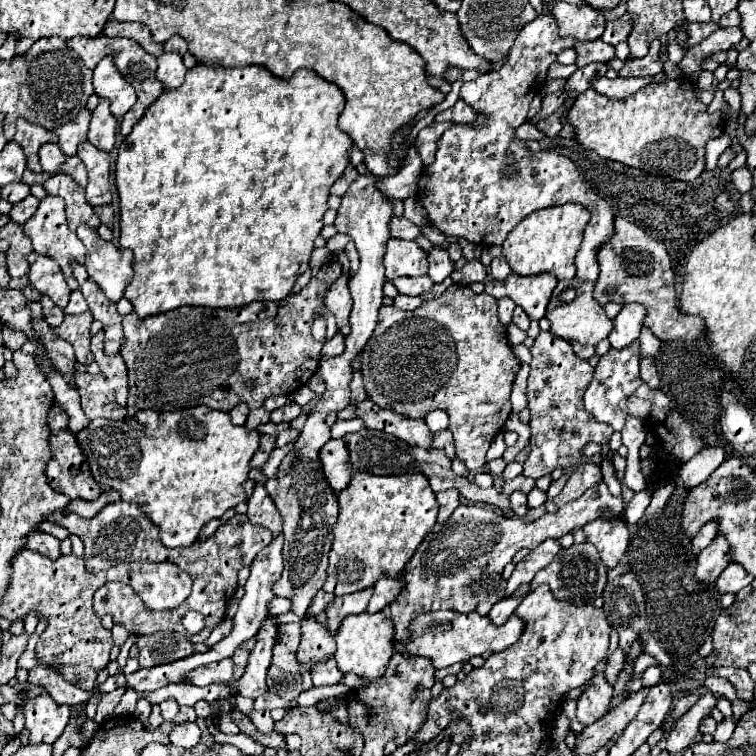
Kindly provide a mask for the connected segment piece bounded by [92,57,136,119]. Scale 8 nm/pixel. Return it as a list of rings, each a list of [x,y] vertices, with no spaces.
[[[104,57],[96,65],[92,83],[94,83],[94,91],[98,97],[110,99],[110,103],[112,103],[110,111],[118,119],[122,119],[124,113],[136,103],[134,87],[122,77],[122,73],[118,73],[112,57]]]

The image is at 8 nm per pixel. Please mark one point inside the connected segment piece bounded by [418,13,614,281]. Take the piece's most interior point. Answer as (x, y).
(484, 181)

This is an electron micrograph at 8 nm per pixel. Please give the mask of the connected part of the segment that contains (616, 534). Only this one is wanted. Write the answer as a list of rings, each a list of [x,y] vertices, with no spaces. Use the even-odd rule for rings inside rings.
[[[594,519],[594,521],[586,523],[582,529],[584,529],[586,541],[598,549],[600,561],[608,569],[616,567],[628,547],[628,539],[630,539],[626,521],[624,519],[618,519],[618,521]]]

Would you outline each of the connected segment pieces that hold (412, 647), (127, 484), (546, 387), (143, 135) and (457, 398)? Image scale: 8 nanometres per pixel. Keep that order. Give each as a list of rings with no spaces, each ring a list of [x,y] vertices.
[[[430,611],[410,621],[410,641],[402,643],[402,649],[408,657],[426,657],[432,661],[434,669],[444,669],[454,663],[468,661],[474,655],[482,655],[484,651],[504,651],[518,641],[522,629],[524,623],[516,615],[512,615],[502,627],[496,627],[488,617],[480,617],[478,613]]]
[[[206,405],[180,411],[138,411],[132,421],[102,421],[94,419],[88,427],[74,433],[78,445],[90,465],[90,473],[96,483],[112,487],[128,503],[140,505],[140,509],[160,529],[162,545],[174,549],[192,545],[198,539],[202,525],[214,517],[222,517],[226,509],[246,501],[242,483],[248,479],[248,461],[258,449],[260,433],[236,427],[230,415],[214,411]]]
[[[540,331],[534,341],[530,377],[528,377],[528,409],[530,409],[530,455],[524,463],[522,475],[538,479],[550,475],[554,469],[568,469],[564,463],[578,463],[582,459],[582,449],[588,443],[606,445],[614,429],[610,425],[594,421],[584,405],[582,395],[592,381],[594,369],[586,359],[580,359],[568,341],[554,337],[550,331]]]
[[[196,65],[186,73],[186,81],[180,89],[162,93],[148,107],[144,117],[134,125],[132,133],[122,141],[114,171],[120,206],[119,246],[122,249],[131,249],[134,254],[134,279],[124,293],[124,297],[134,305],[134,313],[146,319],[150,315],[166,313],[184,305],[246,307],[256,299],[284,299],[292,291],[292,285],[300,275],[300,267],[302,273],[308,269],[314,239],[322,229],[322,215],[328,209],[328,189],[350,163],[348,149],[352,145],[352,139],[338,127],[338,115],[342,109],[342,91],[334,83],[318,79],[318,75],[308,69],[296,71],[290,79],[280,79],[258,65],[246,65],[236,69]]]
[[[452,285],[440,297],[422,301],[416,311],[400,311],[382,305],[374,335],[362,351],[362,375],[368,399],[382,409],[392,409],[404,417],[422,419],[434,409],[444,409],[450,415],[450,431],[454,435],[456,455],[466,463],[470,473],[476,473],[486,463],[486,451],[496,433],[504,427],[510,415],[510,391],[520,371],[520,361],[514,357],[506,339],[506,327],[498,321],[498,303],[494,297],[476,295],[466,285]]]

